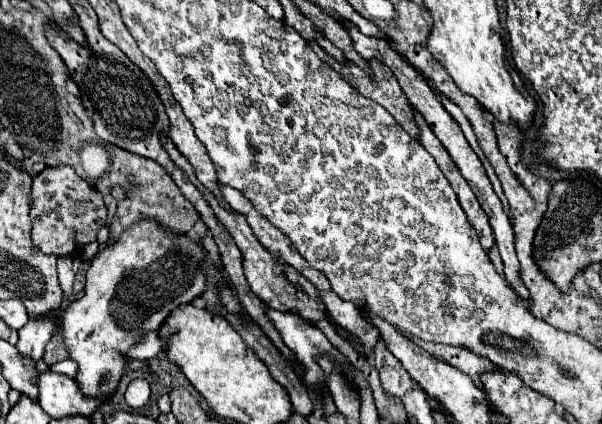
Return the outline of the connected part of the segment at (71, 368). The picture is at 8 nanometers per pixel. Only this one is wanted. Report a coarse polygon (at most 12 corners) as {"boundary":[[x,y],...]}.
{"boundary":[[74,360],[52,364],[50,370],[76,378],[78,364]]}

